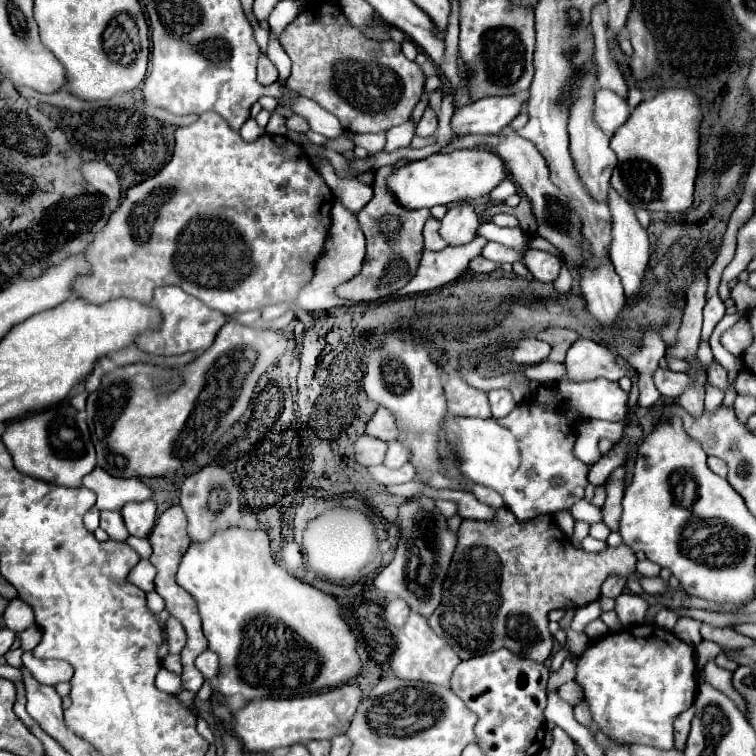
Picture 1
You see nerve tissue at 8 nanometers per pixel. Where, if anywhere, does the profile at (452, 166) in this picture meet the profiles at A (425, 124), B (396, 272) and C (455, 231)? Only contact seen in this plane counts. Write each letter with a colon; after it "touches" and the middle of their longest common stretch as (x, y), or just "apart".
A: apart
B: touches (394, 196)
C: touches (460, 201)

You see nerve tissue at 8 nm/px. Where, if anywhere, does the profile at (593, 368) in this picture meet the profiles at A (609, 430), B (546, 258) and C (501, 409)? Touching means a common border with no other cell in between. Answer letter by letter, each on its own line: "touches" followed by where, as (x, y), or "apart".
A: apart
B: apart
C: apart

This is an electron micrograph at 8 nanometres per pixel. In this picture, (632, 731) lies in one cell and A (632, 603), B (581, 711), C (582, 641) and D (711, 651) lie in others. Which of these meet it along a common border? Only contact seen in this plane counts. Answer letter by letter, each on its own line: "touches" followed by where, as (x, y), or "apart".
A: touches (633, 625)
B: touches (590, 710)
C: touches (585, 649)
D: touches (695, 656)

